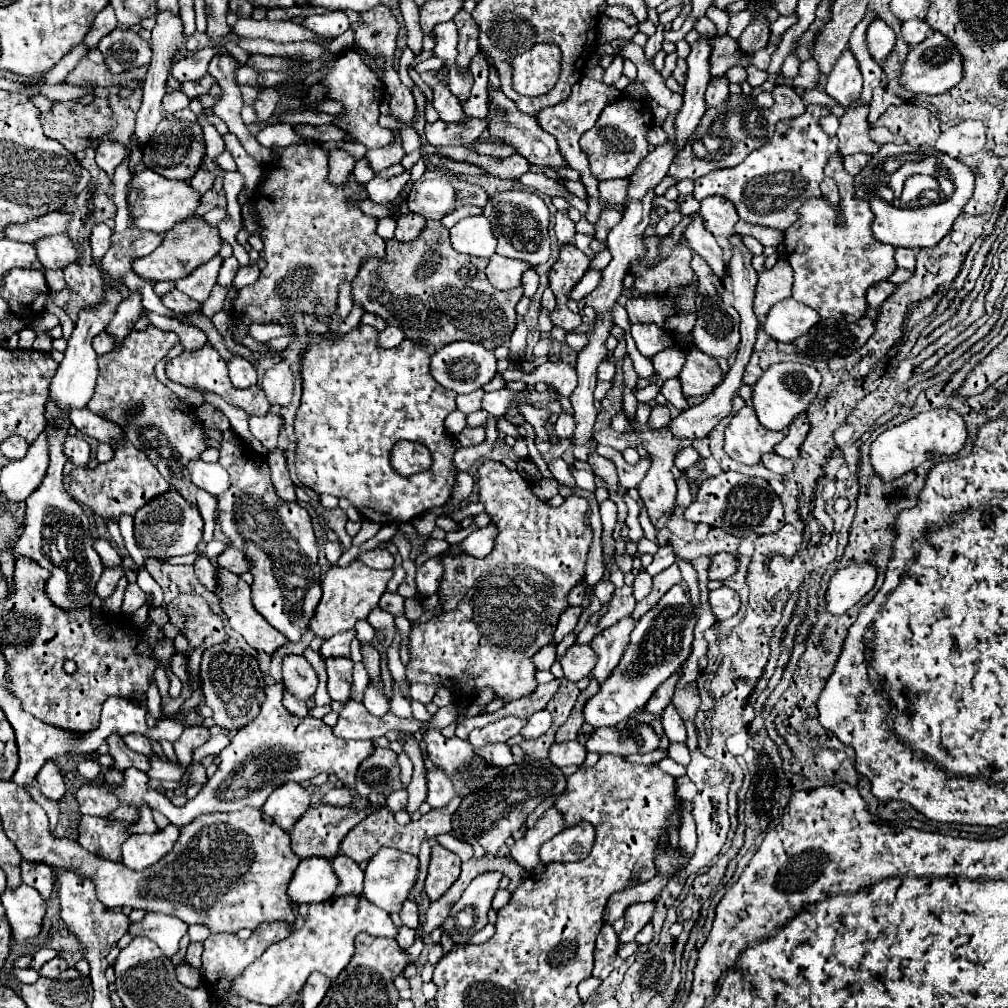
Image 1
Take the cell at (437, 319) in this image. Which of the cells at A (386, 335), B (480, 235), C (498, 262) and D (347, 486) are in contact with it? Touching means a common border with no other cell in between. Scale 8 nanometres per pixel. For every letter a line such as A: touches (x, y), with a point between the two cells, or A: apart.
A: touches (398, 328)
B: touches (463, 253)
C: touches (492, 285)
D: touches (420, 342)

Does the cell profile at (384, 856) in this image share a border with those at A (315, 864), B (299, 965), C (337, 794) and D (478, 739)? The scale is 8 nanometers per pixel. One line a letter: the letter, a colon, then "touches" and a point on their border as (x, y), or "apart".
A: apart
B: touches (375, 904)
C: apart
D: apart

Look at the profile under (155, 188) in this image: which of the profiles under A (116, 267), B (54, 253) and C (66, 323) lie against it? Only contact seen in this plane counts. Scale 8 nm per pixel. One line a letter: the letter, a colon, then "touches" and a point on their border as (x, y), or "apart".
A: touches (147, 229)
B: apart
C: apart

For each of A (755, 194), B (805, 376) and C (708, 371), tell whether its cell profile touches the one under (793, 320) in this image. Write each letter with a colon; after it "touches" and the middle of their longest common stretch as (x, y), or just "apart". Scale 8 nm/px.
A: apart
B: apart
C: apart

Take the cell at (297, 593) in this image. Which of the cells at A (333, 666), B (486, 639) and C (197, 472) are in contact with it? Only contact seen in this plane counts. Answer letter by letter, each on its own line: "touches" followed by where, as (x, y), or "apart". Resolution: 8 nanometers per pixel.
A: apart
B: apart
C: touches (229, 477)

